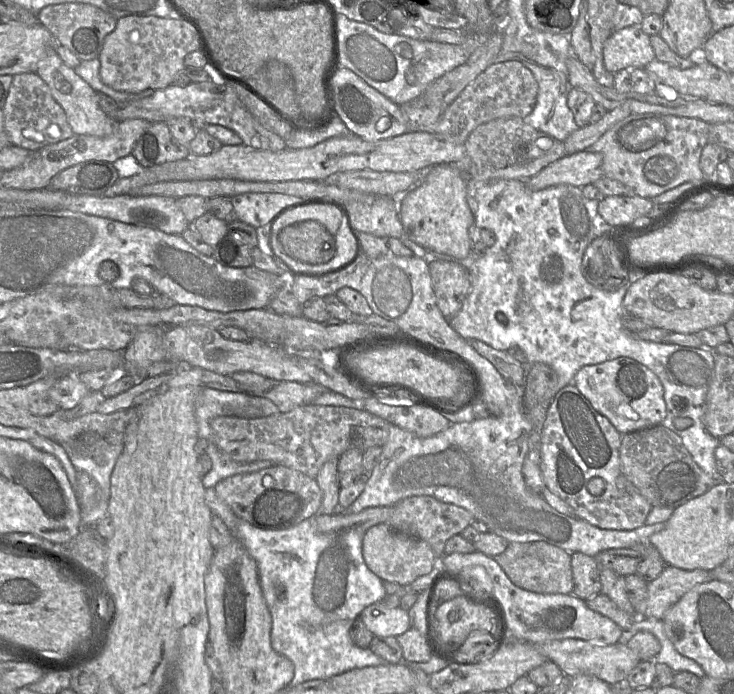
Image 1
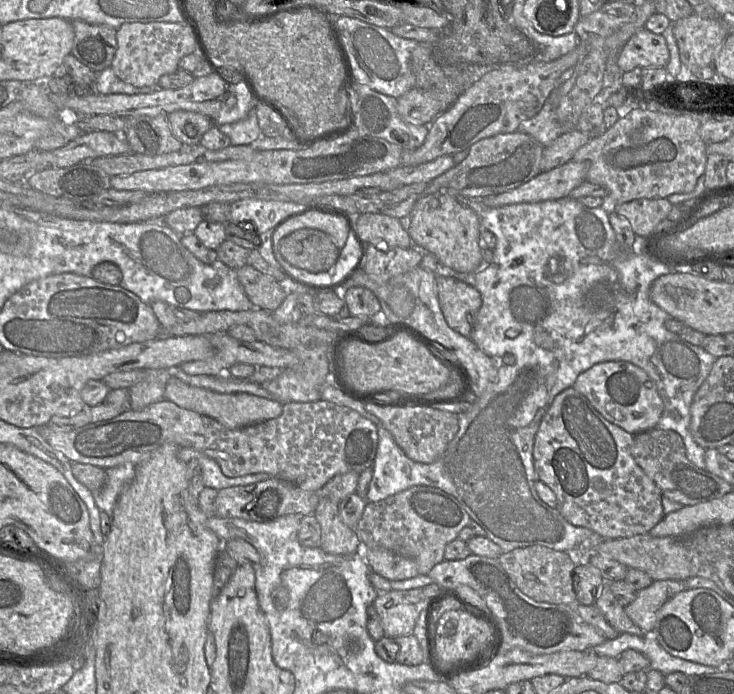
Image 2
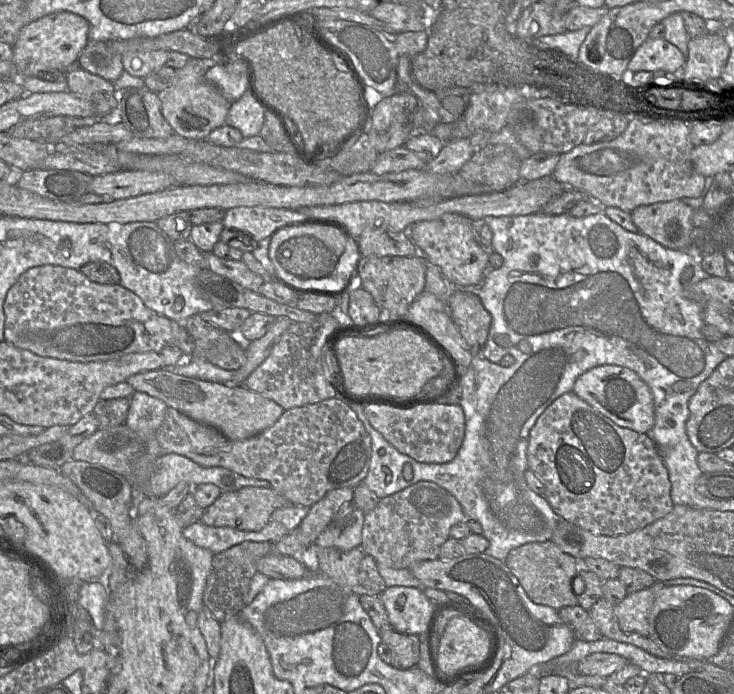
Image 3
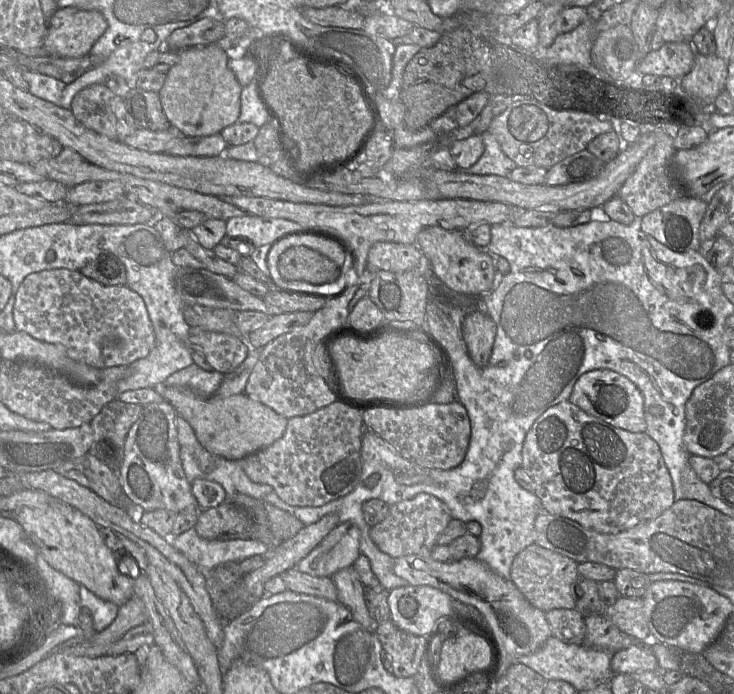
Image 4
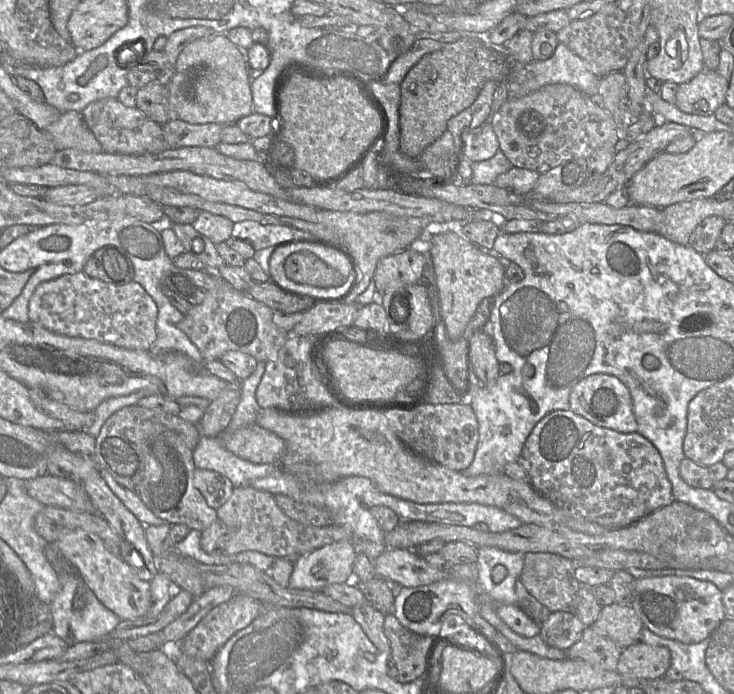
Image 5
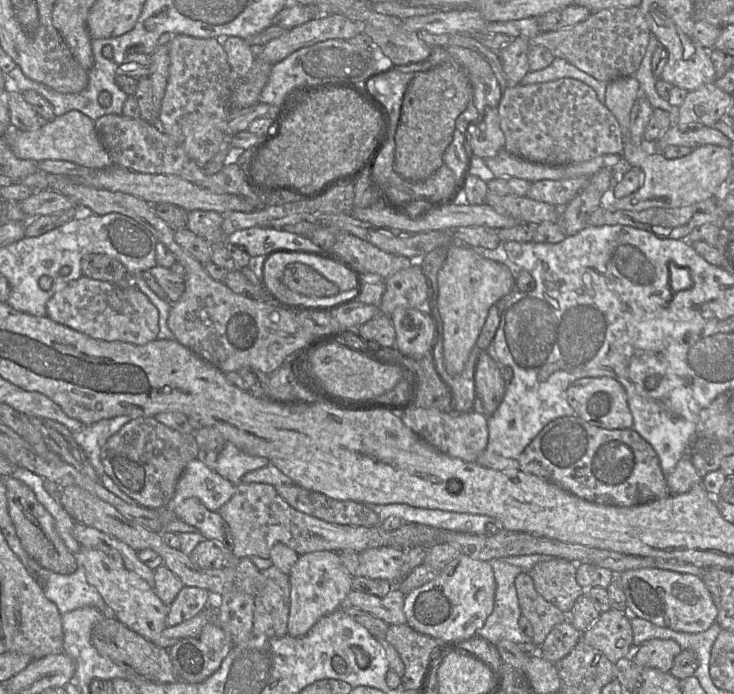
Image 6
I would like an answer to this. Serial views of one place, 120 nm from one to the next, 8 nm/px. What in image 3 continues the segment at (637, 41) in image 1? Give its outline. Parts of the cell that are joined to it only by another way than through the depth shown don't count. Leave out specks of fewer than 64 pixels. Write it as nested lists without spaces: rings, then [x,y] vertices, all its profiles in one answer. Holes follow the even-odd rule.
[[[648,37],[636,50],[628,64],[632,73],[663,70],[679,73],[686,63],[686,57],[678,47],[664,38]]]

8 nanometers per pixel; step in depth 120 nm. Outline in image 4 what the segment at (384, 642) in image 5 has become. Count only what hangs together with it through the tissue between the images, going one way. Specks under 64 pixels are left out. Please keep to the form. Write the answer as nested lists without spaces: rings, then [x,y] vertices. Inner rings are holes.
[[[354,566],[337,571],[331,576],[338,594],[338,602],[346,606],[352,618],[365,629],[376,633],[378,623],[370,615],[365,602],[365,586],[362,584]]]

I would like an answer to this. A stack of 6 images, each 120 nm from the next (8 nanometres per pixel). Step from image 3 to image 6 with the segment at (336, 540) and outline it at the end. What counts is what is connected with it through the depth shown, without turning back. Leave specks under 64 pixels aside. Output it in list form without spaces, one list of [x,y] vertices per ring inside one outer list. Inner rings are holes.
[[[325,550],[299,555],[289,573],[290,605],[287,634],[302,637],[320,618],[340,608],[352,590],[352,578],[335,551]]]

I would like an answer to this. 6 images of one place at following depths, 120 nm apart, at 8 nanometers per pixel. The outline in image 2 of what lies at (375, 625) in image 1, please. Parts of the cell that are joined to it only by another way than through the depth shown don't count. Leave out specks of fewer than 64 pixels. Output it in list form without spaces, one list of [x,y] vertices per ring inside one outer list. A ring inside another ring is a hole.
[[[392,589],[386,593],[379,593],[373,602],[373,607],[379,615],[386,637],[398,638],[413,633],[415,624],[420,614],[420,606],[406,601],[402,596],[402,591]]]

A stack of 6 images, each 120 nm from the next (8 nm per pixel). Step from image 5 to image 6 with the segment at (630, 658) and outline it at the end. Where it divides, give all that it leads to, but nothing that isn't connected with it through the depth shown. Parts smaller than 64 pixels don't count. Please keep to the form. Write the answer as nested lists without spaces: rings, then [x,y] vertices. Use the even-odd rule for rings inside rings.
[[[651,639],[631,653],[631,660],[638,666],[670,672],[674,659],[681,651],[674,640]]]

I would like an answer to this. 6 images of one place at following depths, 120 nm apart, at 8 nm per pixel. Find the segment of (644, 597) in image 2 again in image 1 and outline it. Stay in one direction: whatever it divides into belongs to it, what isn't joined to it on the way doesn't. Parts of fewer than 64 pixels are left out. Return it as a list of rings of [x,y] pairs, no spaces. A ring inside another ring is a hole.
[[[666,565],[662,573],[648,584],[646,608],[641,617],[663,619],[666,612],[696,585],[709,581],[711,571],[684,570]]]

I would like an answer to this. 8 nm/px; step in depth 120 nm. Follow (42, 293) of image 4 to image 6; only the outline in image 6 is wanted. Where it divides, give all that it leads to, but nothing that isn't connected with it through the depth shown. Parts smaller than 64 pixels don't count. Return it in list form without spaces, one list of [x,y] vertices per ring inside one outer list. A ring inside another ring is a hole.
[[[82,275],[57,291],[46,309],[51,320],[99,340],[145,345],[156,340],[159,332],[158,309],[133,284],[113,284]]]

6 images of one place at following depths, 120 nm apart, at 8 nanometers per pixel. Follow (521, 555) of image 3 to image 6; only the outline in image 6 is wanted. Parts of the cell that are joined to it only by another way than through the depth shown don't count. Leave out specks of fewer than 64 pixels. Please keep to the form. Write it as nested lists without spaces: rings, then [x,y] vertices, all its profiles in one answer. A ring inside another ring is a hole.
[[[548,558],[528,574],[536,591],[549,603],[569,615],[577,598],[585,593],[576,581],[577,564],[561,558]]]

